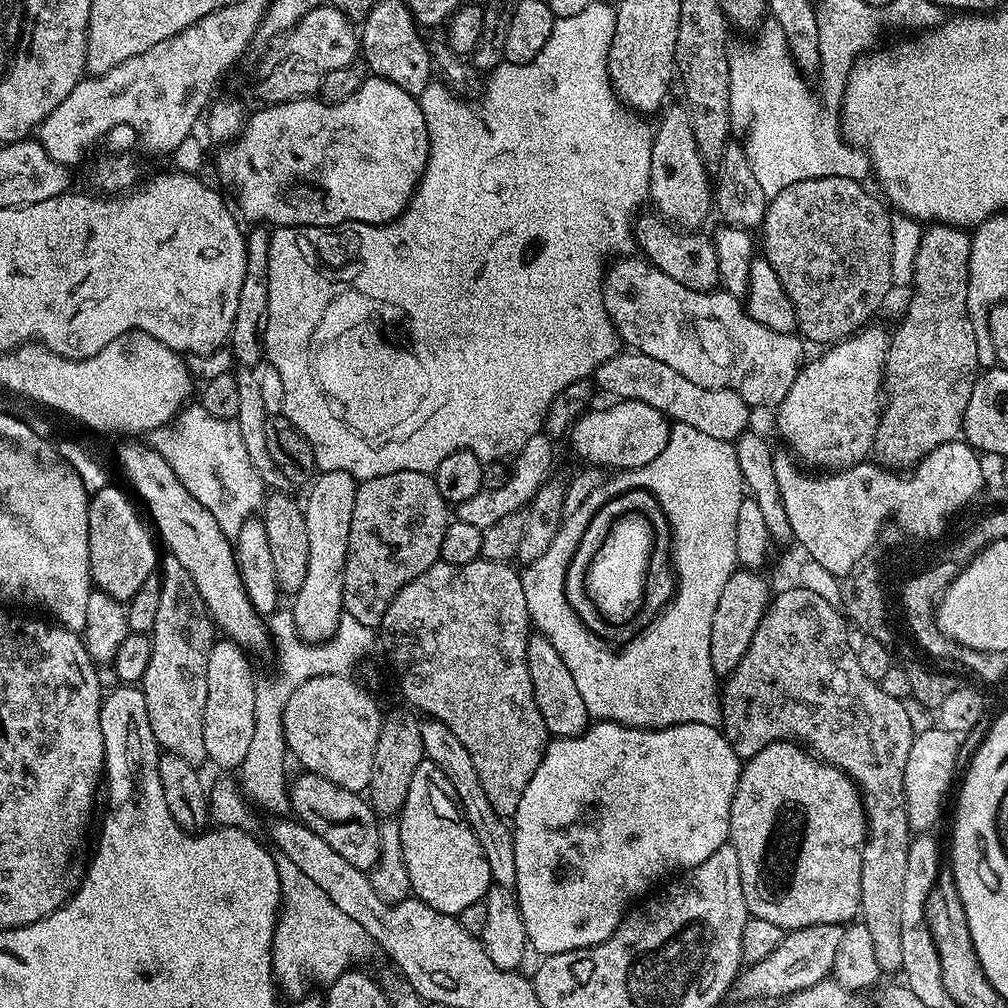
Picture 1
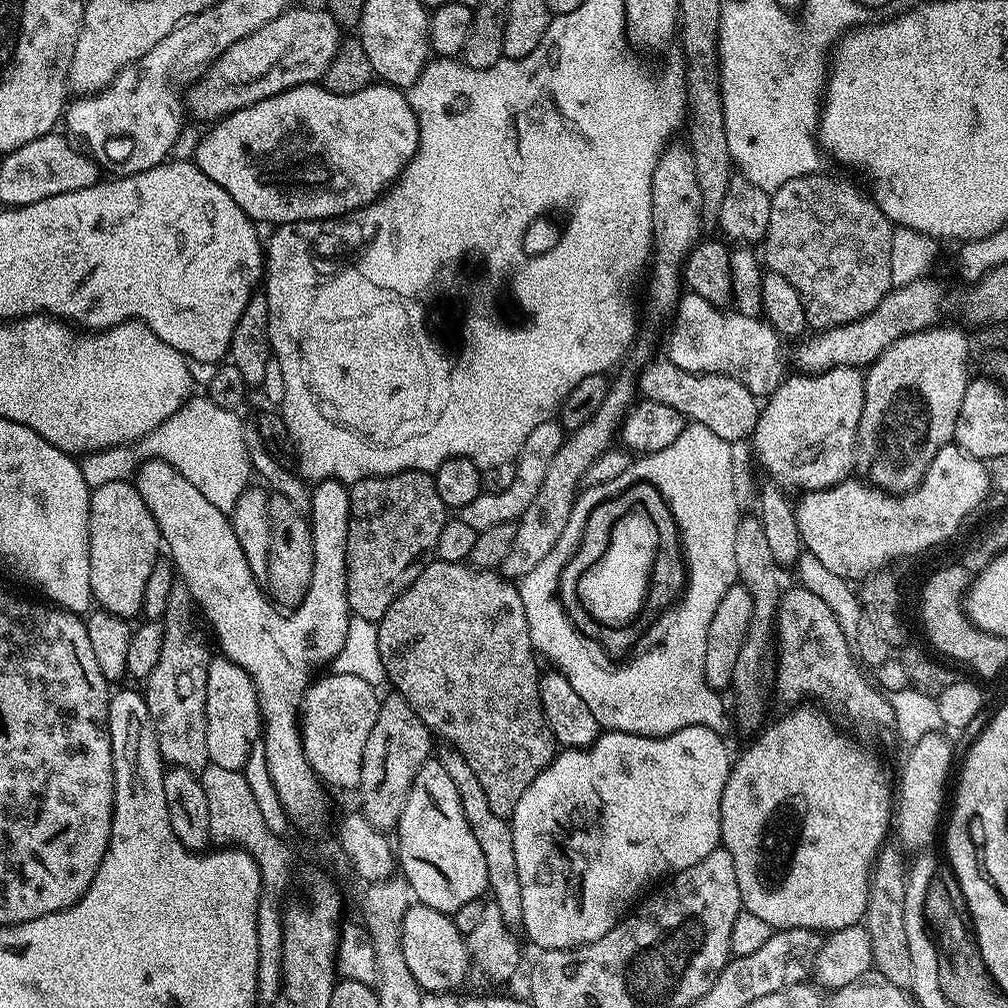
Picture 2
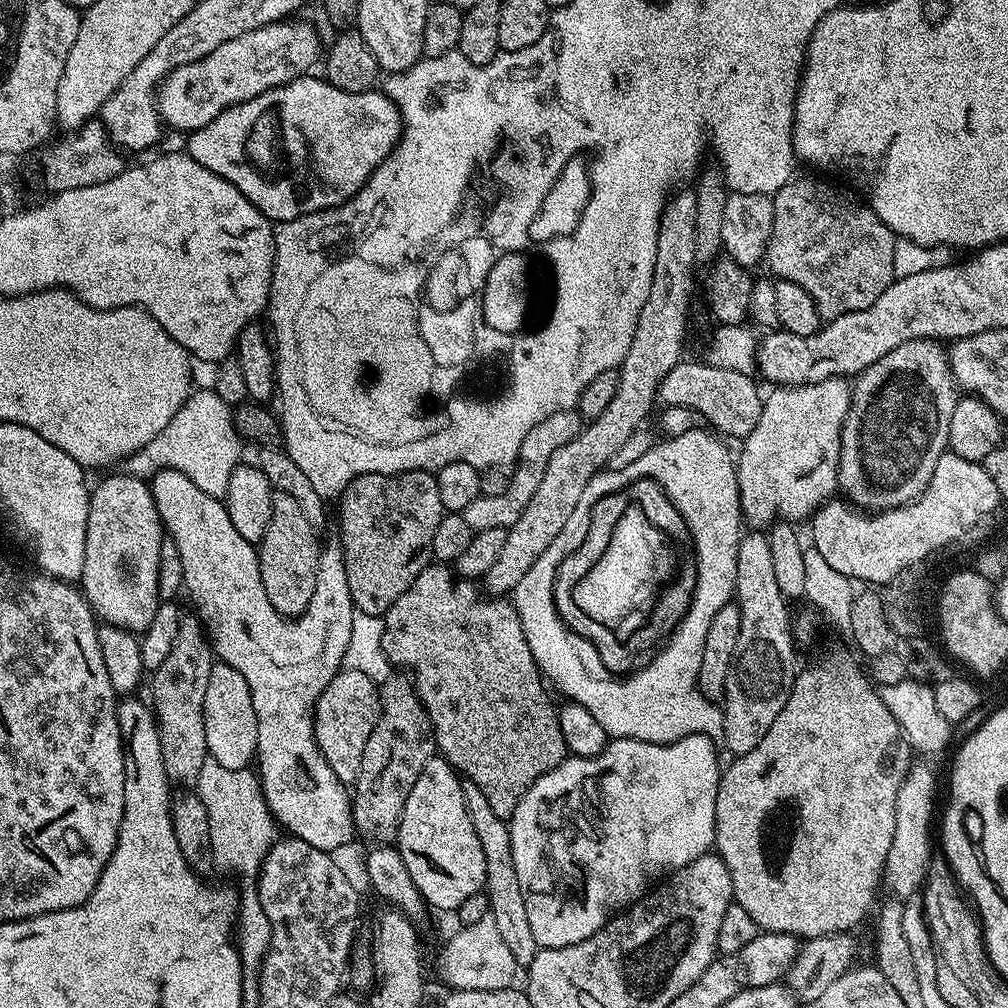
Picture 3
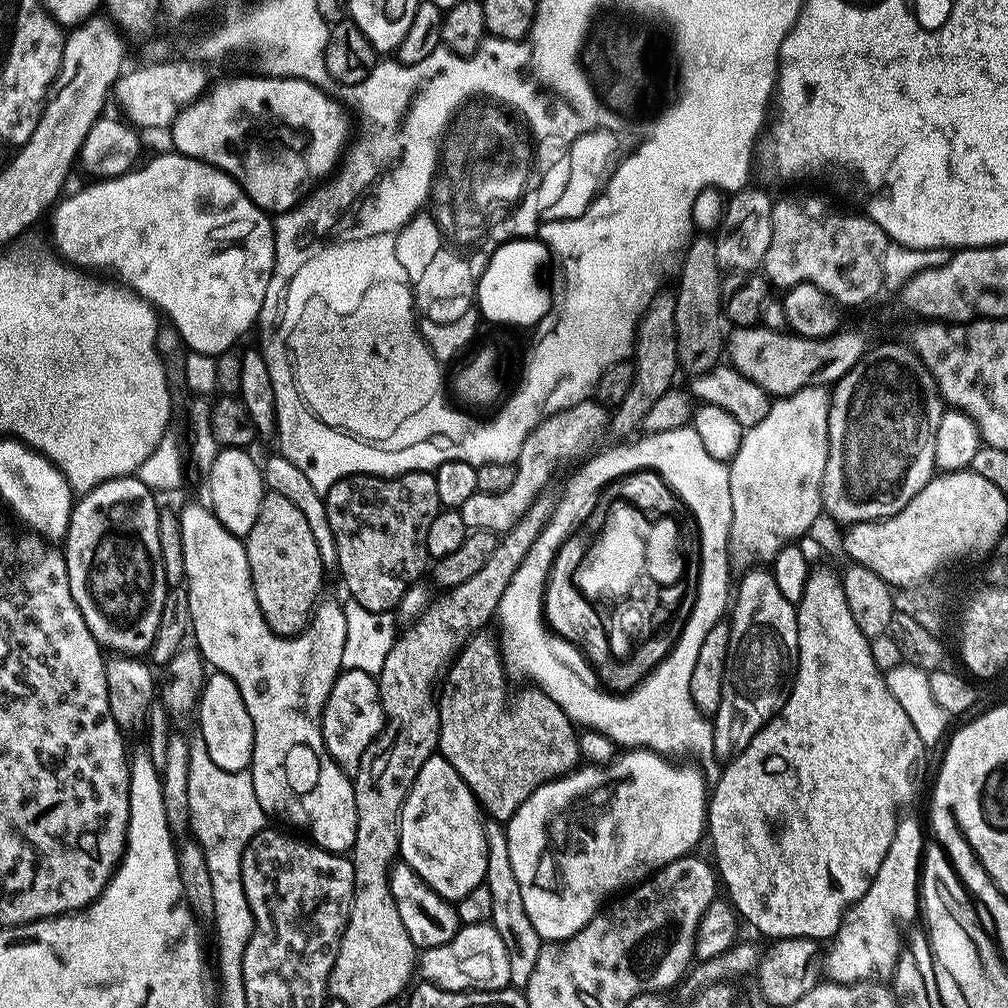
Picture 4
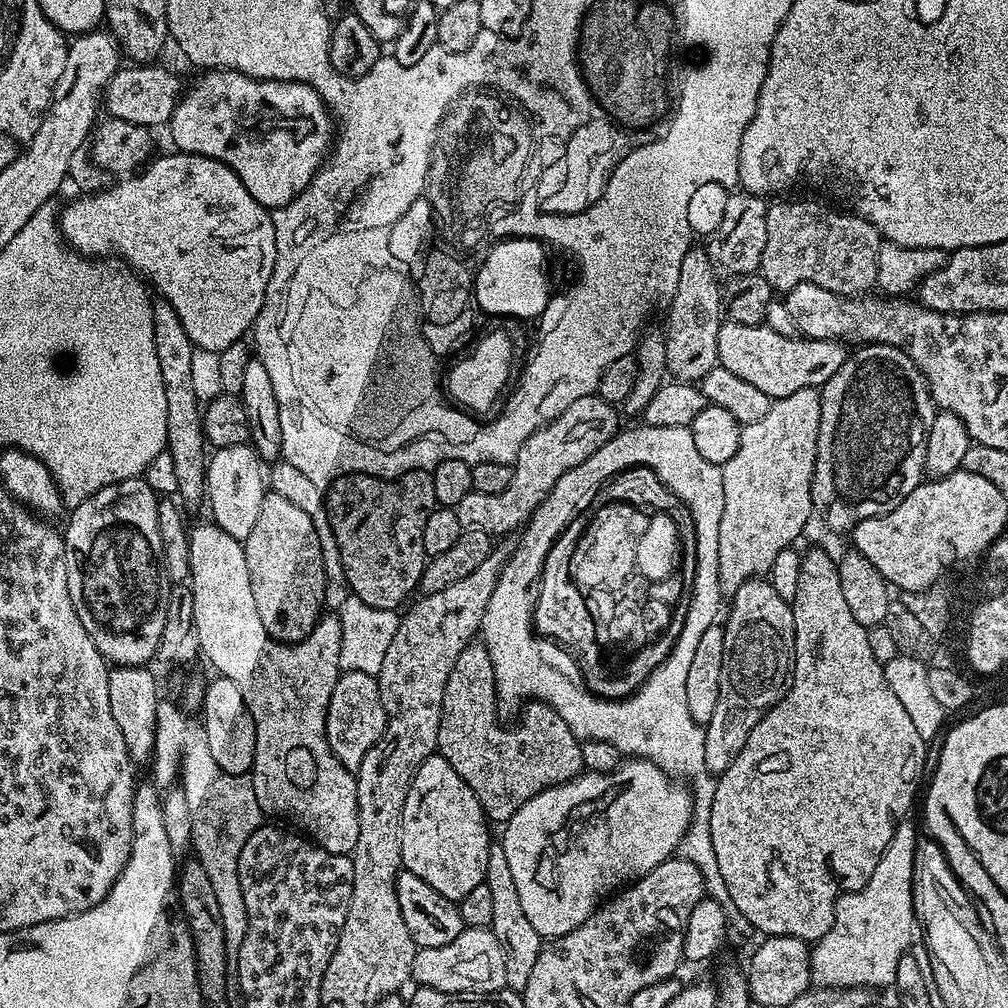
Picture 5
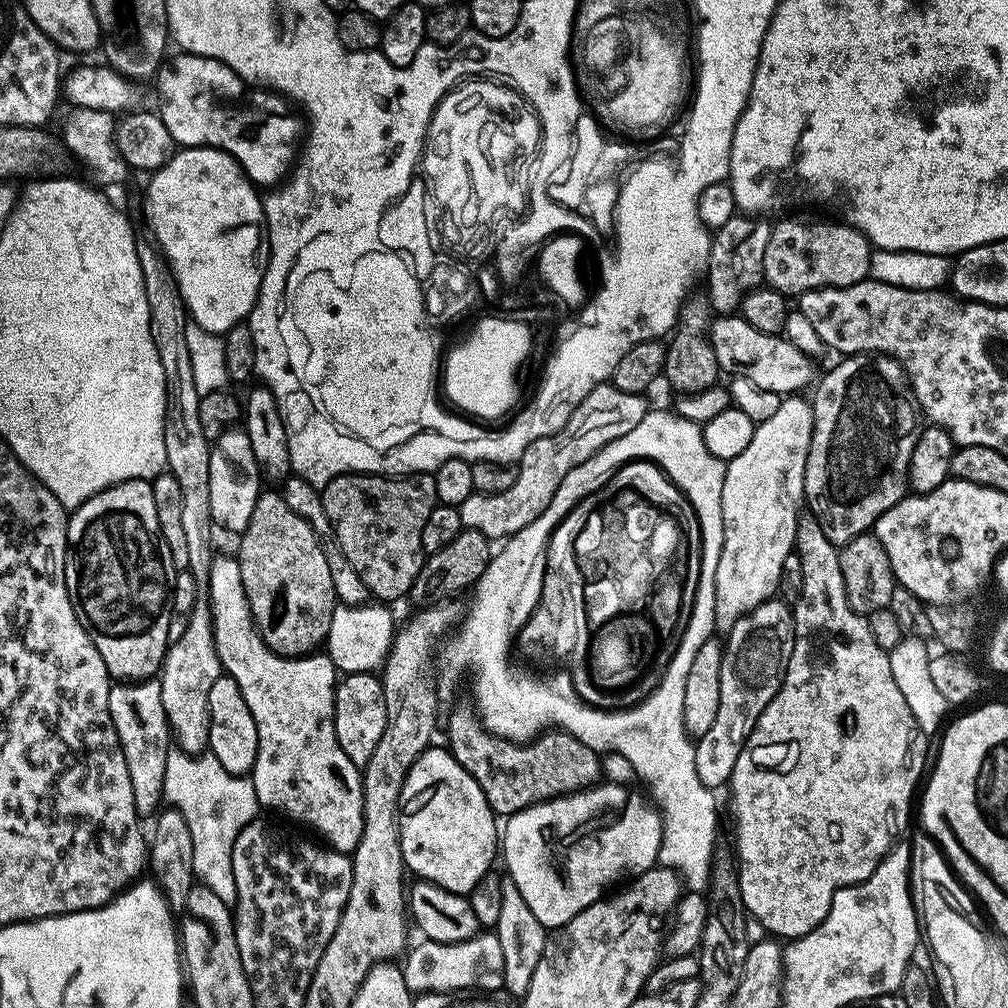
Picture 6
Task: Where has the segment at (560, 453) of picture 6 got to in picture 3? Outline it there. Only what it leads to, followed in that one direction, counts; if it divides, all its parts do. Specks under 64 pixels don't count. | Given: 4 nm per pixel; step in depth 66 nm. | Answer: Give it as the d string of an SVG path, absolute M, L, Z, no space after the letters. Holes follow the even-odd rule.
M575 410L552 412L550 418L542 418L542 422L538 422L538 426L534 426L534 430L530 430L530 434L526 434L526 438L522 438L520 455L511 469L511 480L509 486L506 487L506 492L497 497L481 495L474 502L470 502L470 506L466 506L462 515L464 521L472 527L473 533L495 528L512 528L514 522L518 522L518 518L522 518L522 510L526 510L526 502L530 502L530 498L534 498L534 490L538 490L538 482L542 478L542 474L546 474L546 462L550 462L550 454L554 454L554 450L566 446L566 442L570 442L579 434L581 427L582 417Z

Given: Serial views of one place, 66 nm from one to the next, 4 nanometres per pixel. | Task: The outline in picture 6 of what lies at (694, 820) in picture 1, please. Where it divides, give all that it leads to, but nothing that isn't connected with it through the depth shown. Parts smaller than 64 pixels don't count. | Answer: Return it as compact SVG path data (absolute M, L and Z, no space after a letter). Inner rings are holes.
M600 782L582 792L531 804L503 821L502 860L504 856L504 864L508 867L505 868L506 875L514 882L514 886L518 886L518 894L526 898L526 906L530 906L534 918L538 918L545 929L560 928L570 922L574 914L586 910L586 906L601 899L606 890L657 867L664 821L655 803L630 789L623 784Z

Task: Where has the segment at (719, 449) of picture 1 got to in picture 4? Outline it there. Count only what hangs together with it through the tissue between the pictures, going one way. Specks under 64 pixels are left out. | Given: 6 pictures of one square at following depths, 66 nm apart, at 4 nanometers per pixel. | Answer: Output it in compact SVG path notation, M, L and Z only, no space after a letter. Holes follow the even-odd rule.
M685 426L678 430L666 430L662 434L653 436L643 435L634 444L632 442L616 442L613 448L600 452L592 457L580 470L573 474L564 488L562 500L555 503L553 515L548 520L548 525L540 532L540 536L534 542L530 554L522 562L522 566L514 572L514 578L510 578L510 586L506 586L506 594L502 594L502 602L498 609L498 621L504 627L508 637L502 640L502 652L507 663L512 664L520 672L529 676L535 687L542 689L558 706L562 706L565 714L572 719L576 726L585 726L593 732L606 734L612 743L623 746L625 749L647 748L650 752L661 754L673 754L672 752L698 752L702 759L717 759L714 750L714 734L712 733L712 720L705 713L698 710L694 698L690 698L690 674L694 674L694 661L698 658L698 649L701 648L706 634L710 634L710 626L721 623L720 612L727 613L730 608L730 584L728 588L728 548L732 544L732 535L728 522L730 513L728 510L728 487L730 486L730 474L728 464L714 458L702 444L692 426ZM634 472L657 472L669 488L676 494L676 499L686 509L689 517L696 516L696 528L704 539L704 557L700 560L700 577L696 580L696 605L688 612L684 620L684 629L676 640L676 645L668 652L668 657L657 666L653 672L649 671L639 684L635 685L625 696L616 696L615 691L605 690L587 656L573 641L557 636L548 627L548 621L544 619L544 589L548 587L548 573L552 571L552 564L556 561L556 555L560 547L577 532L584 521L594 510L596 500L608 485L624 476L630 476Z

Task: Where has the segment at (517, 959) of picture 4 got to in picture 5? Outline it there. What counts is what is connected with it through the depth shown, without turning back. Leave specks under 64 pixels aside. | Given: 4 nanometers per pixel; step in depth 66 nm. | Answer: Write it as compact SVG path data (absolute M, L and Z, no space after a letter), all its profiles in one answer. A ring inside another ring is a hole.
M493 843L488 849L488 865L484 883L490 886L490 894L494 901L494 918L490 930L496 935L504 951L506 985L511 991L523 993L526 982L530 982L530 970L534 970L534 962L538 962L542 938L538 934L538 930L534 930L534 926L530 926L530 918L522 910L522 901L518 898L514 878L510 875L510 865L506 863L503 843Z

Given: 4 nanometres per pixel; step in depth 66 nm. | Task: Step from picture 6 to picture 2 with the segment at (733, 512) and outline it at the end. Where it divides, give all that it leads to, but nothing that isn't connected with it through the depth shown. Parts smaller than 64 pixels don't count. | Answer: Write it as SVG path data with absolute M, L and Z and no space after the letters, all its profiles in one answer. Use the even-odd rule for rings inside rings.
M831 368L828 372L817 372L815 374L789 375L782 383L767 397L766 403L761 407L760 417L756 423L756 429L752 431L750 445L756 451L756 460L768 471L767 479L779 485L784 490L797 488L797 493L817 492L823 488L832 488L836 484L849 479L856 467L856 431L858 422L862 418L862 406L864 405L864 377L860 368Z

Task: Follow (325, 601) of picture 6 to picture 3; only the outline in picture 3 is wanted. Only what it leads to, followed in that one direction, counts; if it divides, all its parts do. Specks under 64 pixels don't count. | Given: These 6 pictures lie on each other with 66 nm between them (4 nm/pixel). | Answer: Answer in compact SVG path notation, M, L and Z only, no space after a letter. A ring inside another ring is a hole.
M276 492L272 497L272 521L264 531L264 539L258 544L260 581L266 590L266 598L274 610L285 618L295 618L310 606L310 598L316 585L317 549L308 545L310 529L304 521L302 510L294 498Z

